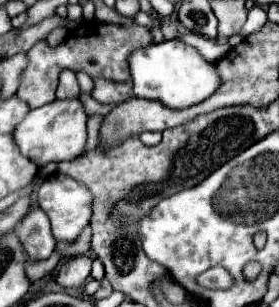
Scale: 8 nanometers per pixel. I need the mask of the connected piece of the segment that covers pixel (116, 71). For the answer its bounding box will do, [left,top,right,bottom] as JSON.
[17,23,143,107]

